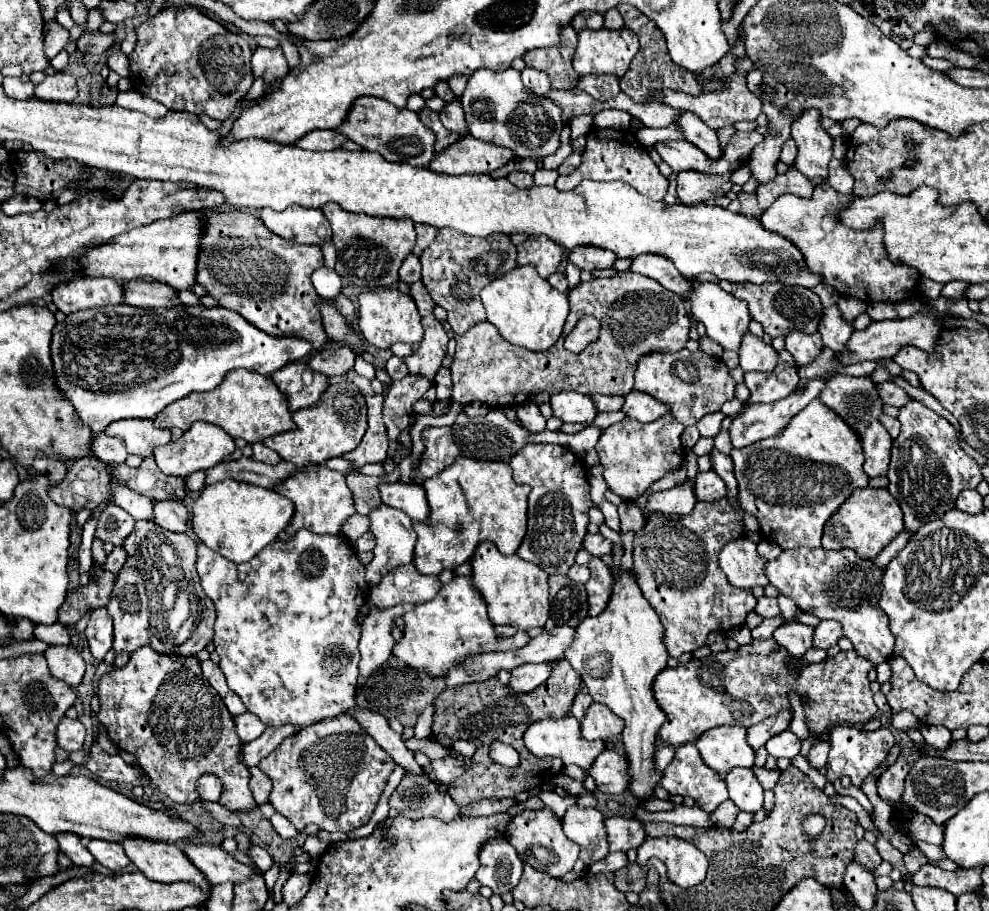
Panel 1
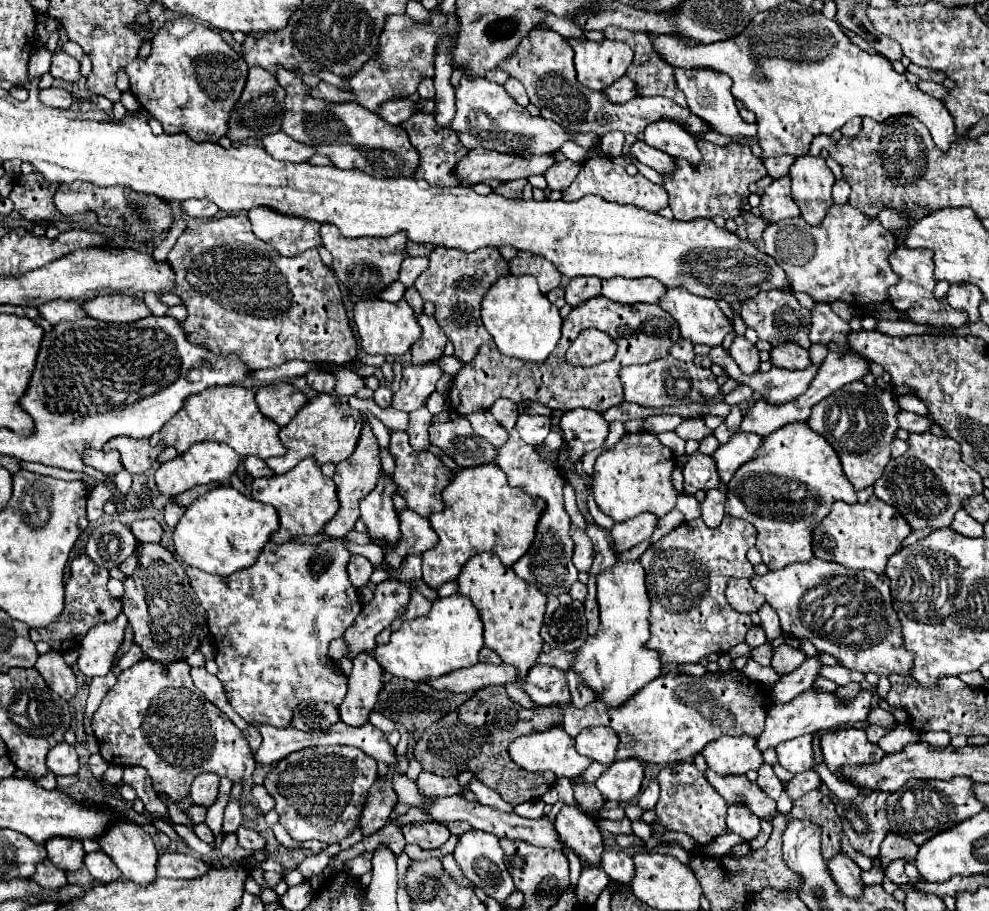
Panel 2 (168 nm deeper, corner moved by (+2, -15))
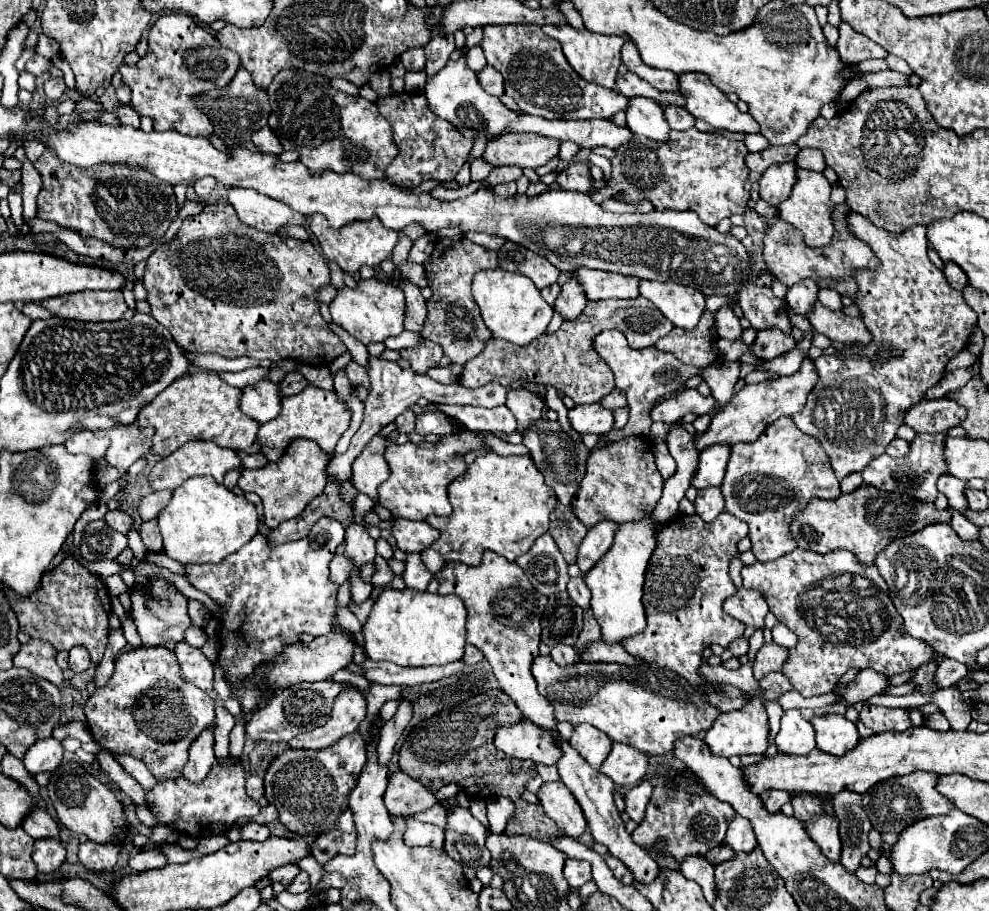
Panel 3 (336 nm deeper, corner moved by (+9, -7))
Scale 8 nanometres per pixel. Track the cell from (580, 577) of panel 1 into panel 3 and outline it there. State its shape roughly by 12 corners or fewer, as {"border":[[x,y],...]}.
{"border":[[583,577],[569,579],[567,593],[575,605],[589,609],[589,593]]}

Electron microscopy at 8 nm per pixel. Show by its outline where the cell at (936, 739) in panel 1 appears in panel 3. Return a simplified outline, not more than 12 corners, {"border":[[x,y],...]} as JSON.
{"border":[[943,713],[927,715],[925,725],[935,731],[949,731]]}

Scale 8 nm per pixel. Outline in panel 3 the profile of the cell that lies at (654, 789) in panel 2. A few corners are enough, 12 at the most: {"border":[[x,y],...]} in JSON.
{"border":[[643,781],[625,795],[625,811],[641,823],[653,785]]}

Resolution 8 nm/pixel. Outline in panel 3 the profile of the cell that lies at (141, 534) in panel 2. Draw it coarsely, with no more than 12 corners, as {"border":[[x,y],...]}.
{"border":[[107,511],[103,519],[111,529],[127,533],[133,519],[125,511]]}

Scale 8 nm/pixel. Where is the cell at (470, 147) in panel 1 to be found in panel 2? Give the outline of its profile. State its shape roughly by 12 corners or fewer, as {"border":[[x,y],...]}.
{"border":[[472,149],[454,167],[462,185],[542,175],[552,155]]}

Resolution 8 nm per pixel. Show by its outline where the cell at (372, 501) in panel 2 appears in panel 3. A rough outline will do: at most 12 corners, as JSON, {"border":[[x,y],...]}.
{"border":[[375,435],[353,461],[353,485],[377,497],[387,479],[387,437]]}

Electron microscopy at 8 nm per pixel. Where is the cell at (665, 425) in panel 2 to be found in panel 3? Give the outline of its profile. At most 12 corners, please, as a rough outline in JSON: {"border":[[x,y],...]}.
{"border":[[685,389],[651,411],[653,421],[675,423],[683,415],[707,415],[713,395]]}

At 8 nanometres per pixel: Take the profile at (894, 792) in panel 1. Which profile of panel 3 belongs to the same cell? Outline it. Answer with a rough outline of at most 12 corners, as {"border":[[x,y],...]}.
{"border":[[861,795],[833,797],[839,817],[841,865],[855,873],[873,829]]}

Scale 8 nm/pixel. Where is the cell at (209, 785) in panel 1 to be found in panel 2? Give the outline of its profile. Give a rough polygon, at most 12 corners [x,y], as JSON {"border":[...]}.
{"border":[[198,775],[190,797],[208,809],[218,797],[218,775]]}

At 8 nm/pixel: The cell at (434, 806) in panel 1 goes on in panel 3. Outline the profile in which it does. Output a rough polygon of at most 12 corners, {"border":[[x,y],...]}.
{"border":[[407,817],[405,843],[443,847],[443,829]]}

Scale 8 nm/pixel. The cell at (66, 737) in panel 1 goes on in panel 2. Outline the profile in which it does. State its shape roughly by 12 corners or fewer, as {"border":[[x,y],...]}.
{"border":[[66,741],[50,749],[46,765],[56,775],[76,775],[76,747]]}

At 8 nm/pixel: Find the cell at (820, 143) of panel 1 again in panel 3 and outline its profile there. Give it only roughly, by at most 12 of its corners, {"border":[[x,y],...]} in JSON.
{"border":[[797,169],[797,183],[779,205],[781,219],[809,247],[835,233],[831,185]]}

